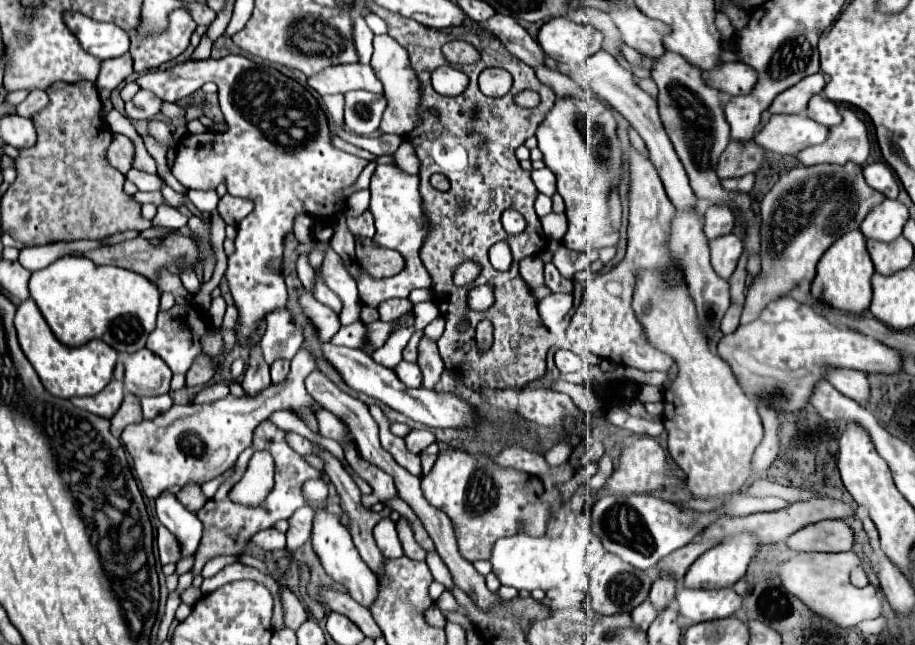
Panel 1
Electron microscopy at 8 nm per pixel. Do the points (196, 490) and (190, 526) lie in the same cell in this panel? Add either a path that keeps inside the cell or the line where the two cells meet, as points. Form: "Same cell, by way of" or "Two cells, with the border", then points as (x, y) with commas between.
Two cells, with the border (176, 494), (178, 501), (182, 503), (182, 505), (186, 507), (188, 511), (191, 511), (192, 513), (196, 514)

